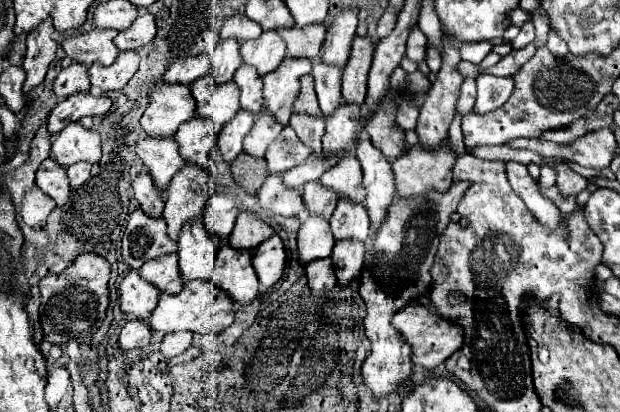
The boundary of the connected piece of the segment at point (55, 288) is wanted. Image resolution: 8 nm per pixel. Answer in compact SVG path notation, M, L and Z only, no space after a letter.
M85 254L67 268L67 272L47 276L39 282L41 290L41 328L43 328L43 338L49 344L63 346L67 342L77 342L77 344L89 344L91 336L99 330L105 310L109 306L109 274L111 266L105 258L95 256L95 254Z

